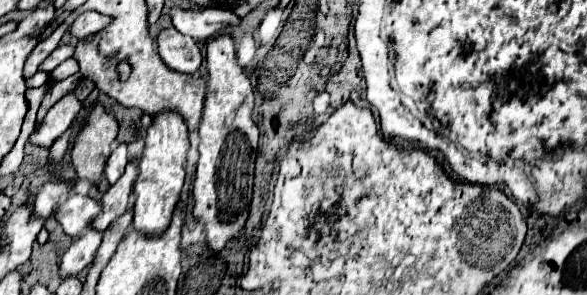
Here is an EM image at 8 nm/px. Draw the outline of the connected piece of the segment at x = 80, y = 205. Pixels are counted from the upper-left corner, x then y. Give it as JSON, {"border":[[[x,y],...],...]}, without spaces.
{"border":[[[69,195],[55,211],[57,221],[63,225],[63,231],[71,237],[81,237],[91,229],[93,219],[101,213],[101,201],[89,195]]]}

